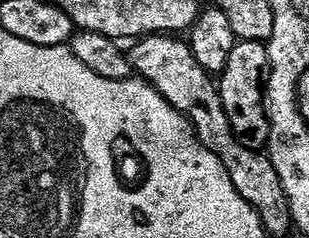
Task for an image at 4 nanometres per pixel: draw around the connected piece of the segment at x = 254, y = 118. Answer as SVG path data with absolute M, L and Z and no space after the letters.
M236 39L233 50L229 50L229 58L225 58L225 66L217 76L217 87L221 106L225 110L225 118L229 118L229 126L233 134L245 146L266 149L269 138L269 122L263 98L269 74L269 54L266 43L262 40Z

